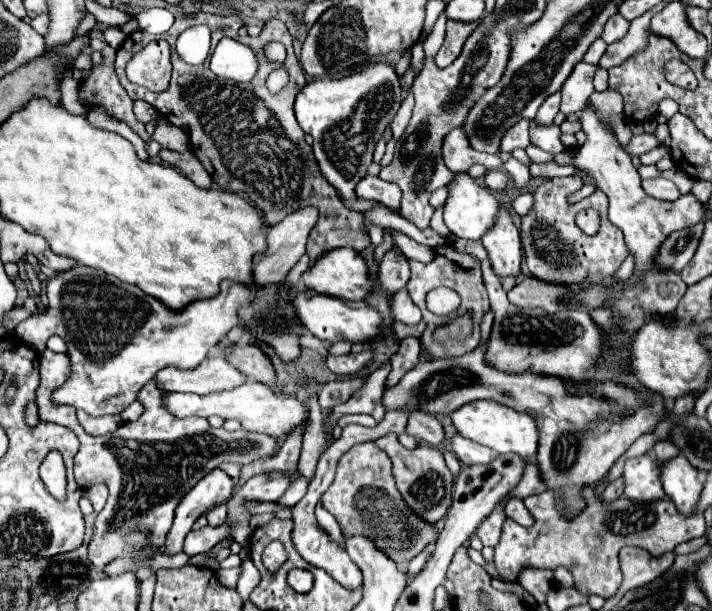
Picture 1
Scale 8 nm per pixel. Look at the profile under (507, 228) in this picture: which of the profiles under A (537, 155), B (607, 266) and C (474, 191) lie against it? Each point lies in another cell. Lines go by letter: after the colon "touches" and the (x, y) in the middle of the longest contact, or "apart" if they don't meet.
A: apart
B: touches (521, 246)
C: touches (492, 224)

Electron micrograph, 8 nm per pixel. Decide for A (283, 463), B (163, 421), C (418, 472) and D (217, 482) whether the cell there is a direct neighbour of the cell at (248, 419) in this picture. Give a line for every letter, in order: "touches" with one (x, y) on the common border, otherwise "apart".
A: touches (297, 425)
B: touches (173, 414)
C: apart
D: apart

